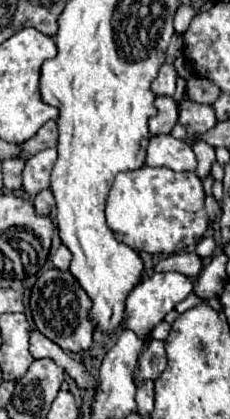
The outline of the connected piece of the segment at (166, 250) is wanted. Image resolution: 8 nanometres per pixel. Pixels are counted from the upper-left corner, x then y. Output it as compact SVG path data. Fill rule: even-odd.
M143 166L133 172L121 172L107 198L107 224L123 244L137 252L164 254L165 256L193 247L203 238L210 226L205 211L205 192L201 178L195 172L173 172L169 168L149 168Z

